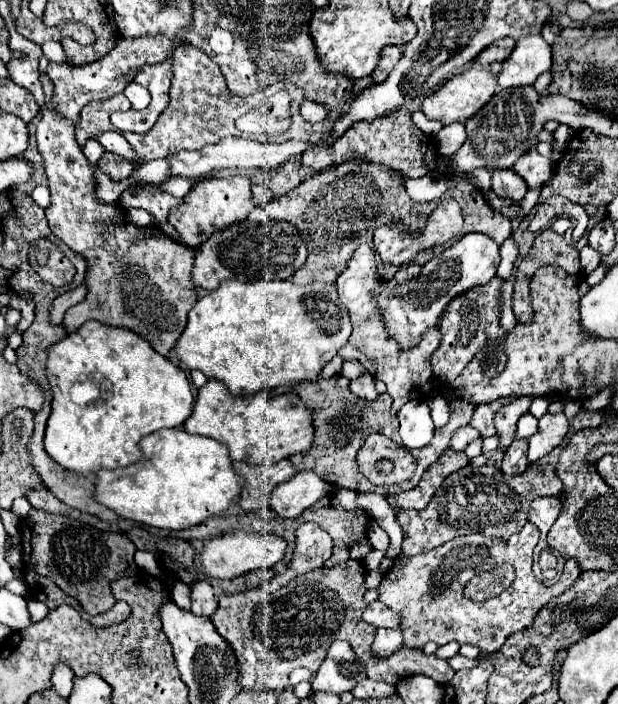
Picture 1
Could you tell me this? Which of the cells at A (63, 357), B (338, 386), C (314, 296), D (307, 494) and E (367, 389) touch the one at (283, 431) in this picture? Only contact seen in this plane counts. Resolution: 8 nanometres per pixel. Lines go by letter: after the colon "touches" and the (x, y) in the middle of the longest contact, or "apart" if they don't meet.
A: touches (190, 415)
B: touches (311, 421)
C: touches (235, 394)
D: apart
E: apart

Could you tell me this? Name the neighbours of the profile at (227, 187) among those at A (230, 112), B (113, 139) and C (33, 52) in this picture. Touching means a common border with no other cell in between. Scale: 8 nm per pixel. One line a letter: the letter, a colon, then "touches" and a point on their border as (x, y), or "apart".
A: apart
B: apart
C: touches (184, 244)

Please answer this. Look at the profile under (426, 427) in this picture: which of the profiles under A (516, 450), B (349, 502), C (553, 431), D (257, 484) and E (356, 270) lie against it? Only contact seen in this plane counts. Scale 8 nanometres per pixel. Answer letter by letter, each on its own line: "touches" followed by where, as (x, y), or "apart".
A: apart
B: apart
C: apart
D: apart
E: touches (410, 400)

